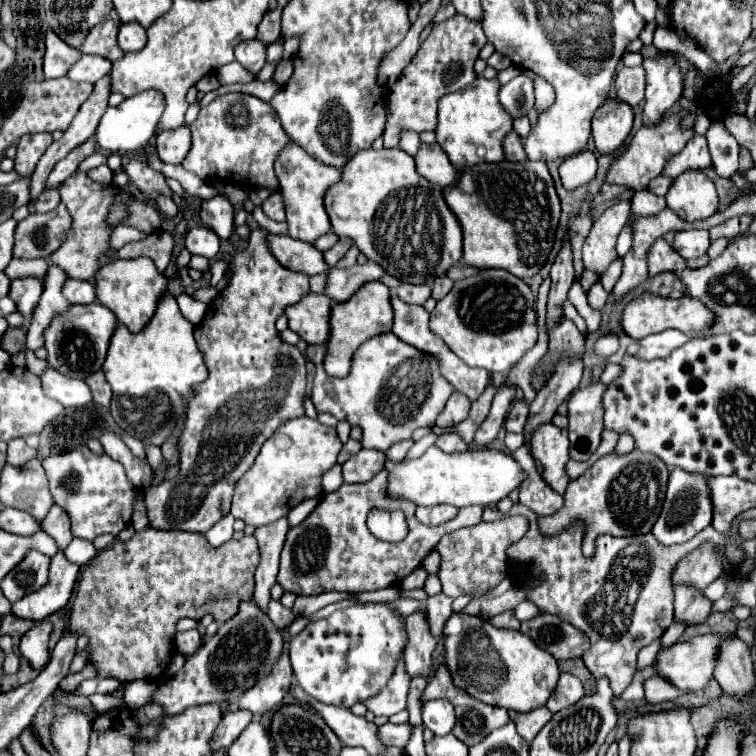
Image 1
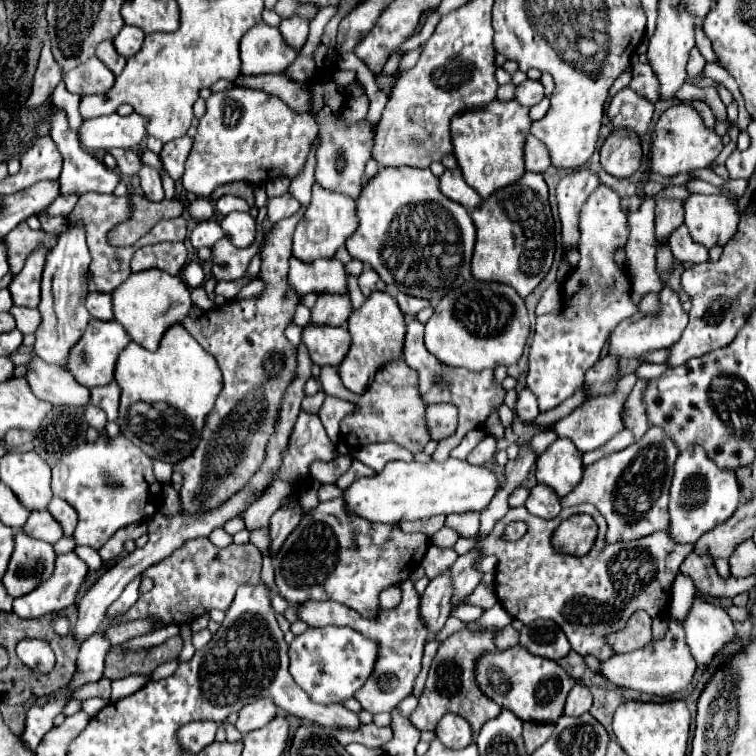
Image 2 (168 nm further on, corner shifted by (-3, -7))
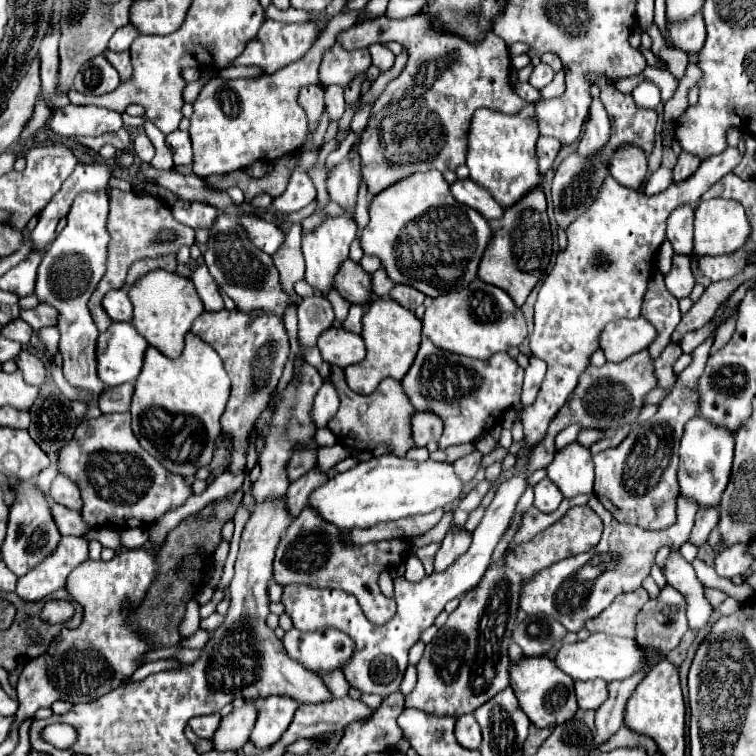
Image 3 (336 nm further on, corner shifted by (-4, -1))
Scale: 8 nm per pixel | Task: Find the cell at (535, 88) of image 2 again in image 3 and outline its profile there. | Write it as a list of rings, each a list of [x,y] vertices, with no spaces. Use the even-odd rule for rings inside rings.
[[[540,63],[540,65],[534,67],[534,71],[532,71],[532,75],[530,75],[530,85],[536,87],[536,89],[542,89],[542,87],[546,87],[552,79],[554,79],[554,69],[552,69],[550,65],[546,65],[546,63]]]

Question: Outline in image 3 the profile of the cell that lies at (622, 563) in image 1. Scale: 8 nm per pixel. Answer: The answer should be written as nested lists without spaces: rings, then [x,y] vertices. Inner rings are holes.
[[[578,495],[574,499],[564,499],[554,513],[542,513],[536,507],[530,507],[524,513],[522,527],[514,535],[510,545],[526,543],[546,525],[552,525],[554,521],[558,521],[558,517],[562,517],[574,505],[588,505],[596,513],[600,513],[600,519],[604,521],[604,537],[594,549],[582,555],[574,555],[564,561],[558,561],[550,569],[544,569],[534,579],[530,579],[522,589],[520,609],[524,609],[528,615],[532,613],[550,615],[556,621],[560,621],[568,631],[578,633],[586,625],[586,621],[602,613],[614,601],[616,595],[626,593],[626,591],[636,591],[642,585],[642,581],[650,575],[652,561],[662,545],[668,545],[670,549],[678,549],[682,543],[688,541],[698,505],[694,505],[694,501],[690,501],[688,497],[678,497],[676,525],[670,529],[662,529],[662,531],[646,531],[646,529],[638,529],[636,525],[626,525],[626,523],[616,521],[612,513],[606,511],[604,505],[594,495]]]

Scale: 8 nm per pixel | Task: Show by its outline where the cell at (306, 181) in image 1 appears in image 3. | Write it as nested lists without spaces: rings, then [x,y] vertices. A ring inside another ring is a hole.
[[[342,215],[342,217],[326,219],[316,231],[302,237],[302,253],[306,259],[306,281],[314,289],[318,289],[322,295],[326,295],[328,291],[334,289],[334,277],[340,271],[342,263],[348,259],[350,243],[356,237],[356,229],[358,229],[356,221],[348,215]]]

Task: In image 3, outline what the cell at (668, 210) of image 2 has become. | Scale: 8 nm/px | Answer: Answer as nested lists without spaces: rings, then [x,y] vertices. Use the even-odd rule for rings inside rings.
[[[682,151],[680,157],[678,157],[678,163],[674,167],[674,183],[688,179],[698,169],[698,165],[700,165],[700,159],[698,157],[694,157],[692,153]]]

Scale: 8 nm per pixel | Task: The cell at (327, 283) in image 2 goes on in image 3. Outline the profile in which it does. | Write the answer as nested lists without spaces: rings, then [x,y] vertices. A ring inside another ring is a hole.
[[[344,261],[340,273],[336,275],[336,291],[350,303],[370,307],[372,303],[372,275],[362,269],[360,263]]]

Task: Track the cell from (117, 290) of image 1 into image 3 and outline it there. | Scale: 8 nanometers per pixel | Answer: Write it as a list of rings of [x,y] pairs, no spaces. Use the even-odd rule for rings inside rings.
[[[158,269],[158,271],[150,271],[134,287],[130,287],[128,295],[134,305],[132,325],[138,329],[138,333],[152,347],[162,351],[166,357],[170,357],[170,359],[180,357],[186,333],[192,329],[194,319],[204,311],[192,279]]]

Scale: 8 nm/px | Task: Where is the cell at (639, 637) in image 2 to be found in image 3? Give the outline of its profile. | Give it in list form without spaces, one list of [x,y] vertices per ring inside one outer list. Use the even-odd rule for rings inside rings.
[[[636,589],[634,593],[622,593],[622,597],[616,597],[608,609],[604,609],[598,617],[590,619],[586,623],[586,629],[590,633],[634,637],[636,615],[648,599],[650,597],[646,589]]]

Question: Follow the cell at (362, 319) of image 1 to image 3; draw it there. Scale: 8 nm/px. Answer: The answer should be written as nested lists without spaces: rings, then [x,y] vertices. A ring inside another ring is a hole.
[[[376,299],[370,309],[362,317],[362,339],[366,343],[366,359],[362,363],[346,367],[346,383],[352,391],[370,395],[378,383],[384,377],[392,377],[396,381],[402,381],[402,377],[408,373],[420,345],[420,319],[408,311],[402,309],[402,305],[396,305],[390,299]]]

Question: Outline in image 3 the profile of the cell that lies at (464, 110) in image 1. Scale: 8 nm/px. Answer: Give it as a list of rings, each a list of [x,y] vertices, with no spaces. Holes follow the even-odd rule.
[[[534,103],[526,105],[516,115],[502,115],[498,111],[478,109],[470,123],[470,135],[468,135],[468,159],[466,165],[470,169],[470,179],[482,185],[490,191],[490,195],[508,209],[514,205],[514,201],[520,201],[530,193],[530,189],[538,187],[542,183],[538,173],[538,161],[536,161],[536,139],[538,139],[538,127],[536,127],[536,115],[534,115]]]

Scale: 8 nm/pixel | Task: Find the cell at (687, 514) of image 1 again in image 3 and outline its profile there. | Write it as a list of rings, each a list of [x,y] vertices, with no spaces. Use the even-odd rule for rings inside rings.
[[[702,415],[692,417],[686,423],[680,443],[680,471],[678,471],[680,493],[696,499],[700,507],[718,507],[720,497],[730,479],[732,457],[734,457],[732,433],[722,425],[714,425],[712,421],[706,421]]]

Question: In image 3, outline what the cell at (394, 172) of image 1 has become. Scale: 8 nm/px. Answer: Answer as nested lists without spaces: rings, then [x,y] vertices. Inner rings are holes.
[[[428,171],[414,173],[390,185],[386,191],[378,193],[372,199],[370,223],[362,231],[362,249],[366,255],[376,255],[382,261],[384,269],[388,271],[388,277],[394,283],[412,285],[428,297],[440,297],[442,293],[462,289],[476,279],[478,263],[482,259],[482,253],[486,251],[490,237],[492,233],[488,221],[478,211],[458,203],[452,197],[450,185],[444,181],[440,171]]]

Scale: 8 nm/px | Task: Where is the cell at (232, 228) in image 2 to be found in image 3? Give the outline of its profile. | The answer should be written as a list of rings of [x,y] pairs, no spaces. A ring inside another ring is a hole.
[[[250,215],[240,217],[240,223],[246,229],[250,241],[258,249],[262,249],[264,253],[270,253],[272,255],[272,253],[278,251],[278,247],[282,247],[284,237],[286,237],[286,231],[278,229],[276,225],[272,225],[268,221],[260,221],[258,217],[250,217]]]

